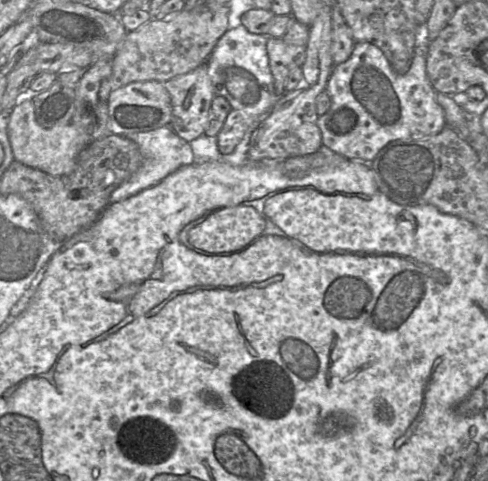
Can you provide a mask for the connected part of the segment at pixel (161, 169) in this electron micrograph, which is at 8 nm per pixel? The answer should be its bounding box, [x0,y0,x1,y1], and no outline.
[109,125,197,203]

